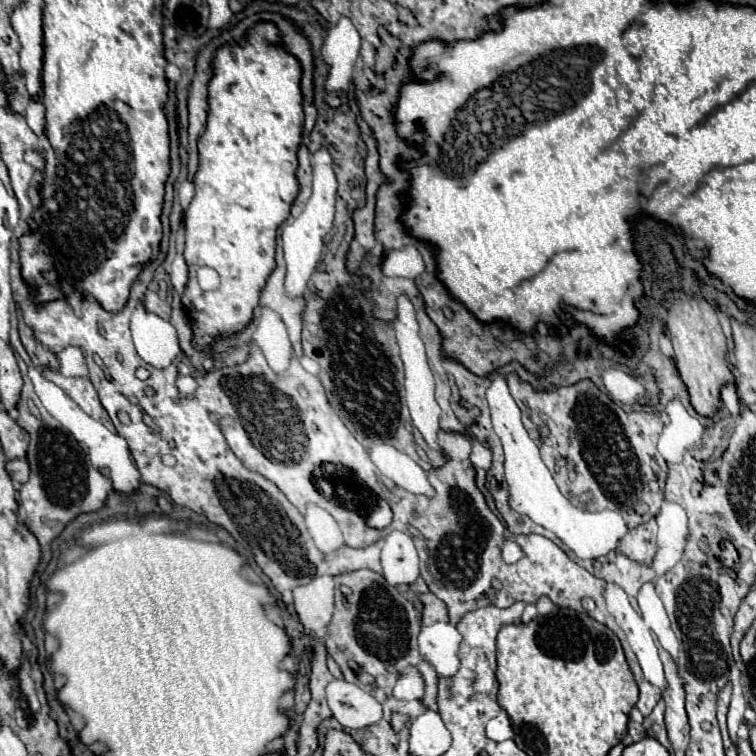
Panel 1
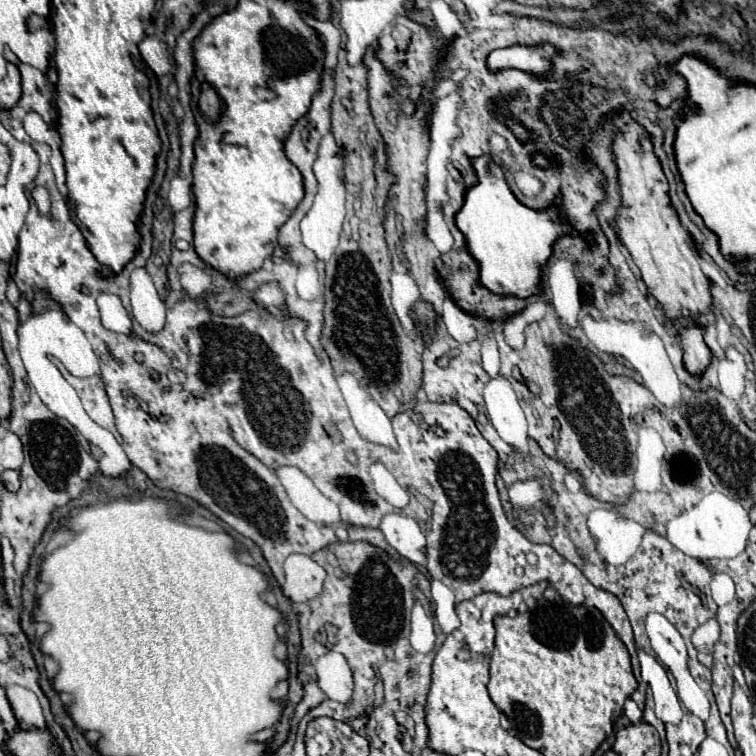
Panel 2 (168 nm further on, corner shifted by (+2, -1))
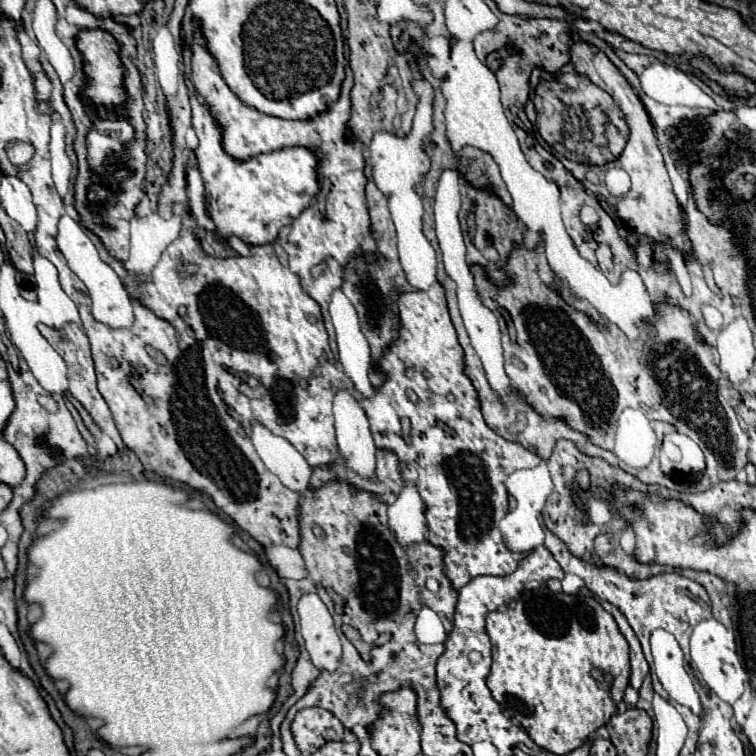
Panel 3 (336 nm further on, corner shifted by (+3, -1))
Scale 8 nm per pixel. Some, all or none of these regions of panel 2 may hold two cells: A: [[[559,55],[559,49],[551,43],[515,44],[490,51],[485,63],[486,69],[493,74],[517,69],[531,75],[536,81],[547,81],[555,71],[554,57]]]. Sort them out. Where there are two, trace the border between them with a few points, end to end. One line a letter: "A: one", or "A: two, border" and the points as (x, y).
A: one

